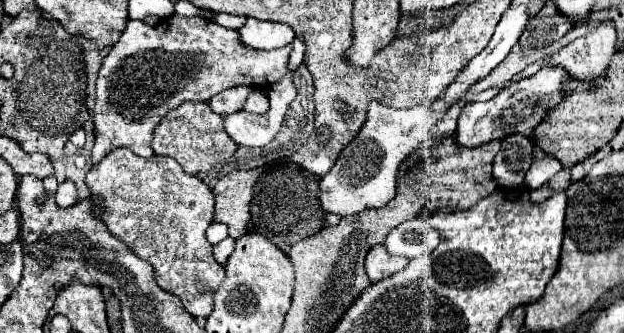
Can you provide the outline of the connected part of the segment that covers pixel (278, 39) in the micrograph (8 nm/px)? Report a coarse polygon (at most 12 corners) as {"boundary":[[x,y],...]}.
{"boundary":[[248,19],[240,39],[254,49],[294,41],[294,29],[278,21]]}

